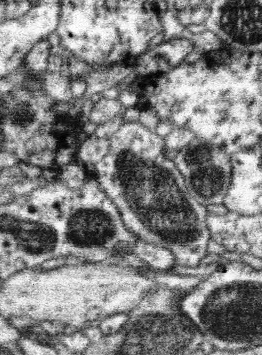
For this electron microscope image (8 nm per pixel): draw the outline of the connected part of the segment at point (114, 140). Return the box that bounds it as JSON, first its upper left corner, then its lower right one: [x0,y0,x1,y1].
[95,120,212,266]

